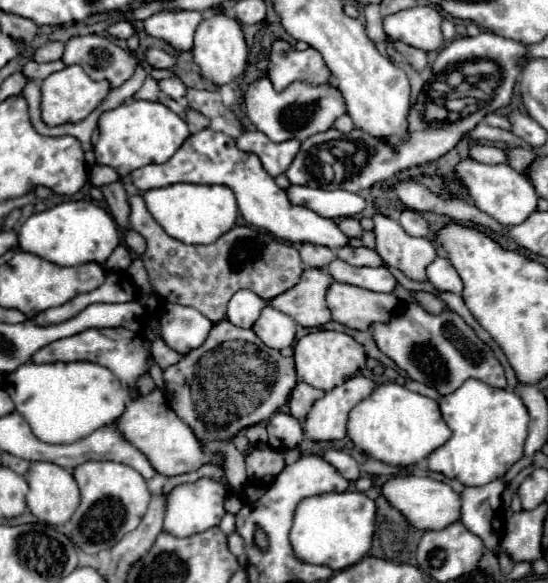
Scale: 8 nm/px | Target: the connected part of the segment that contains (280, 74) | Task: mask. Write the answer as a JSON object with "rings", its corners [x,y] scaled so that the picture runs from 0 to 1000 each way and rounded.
{"rings":[[[505,69],[495,82],[495,103],[487,120],[502,154],[516,154],[538,137],[560,137],[564,144],[593,144],[604,134],[586,93],[571,82],[553,89],[535,86],[527,72]]]}

